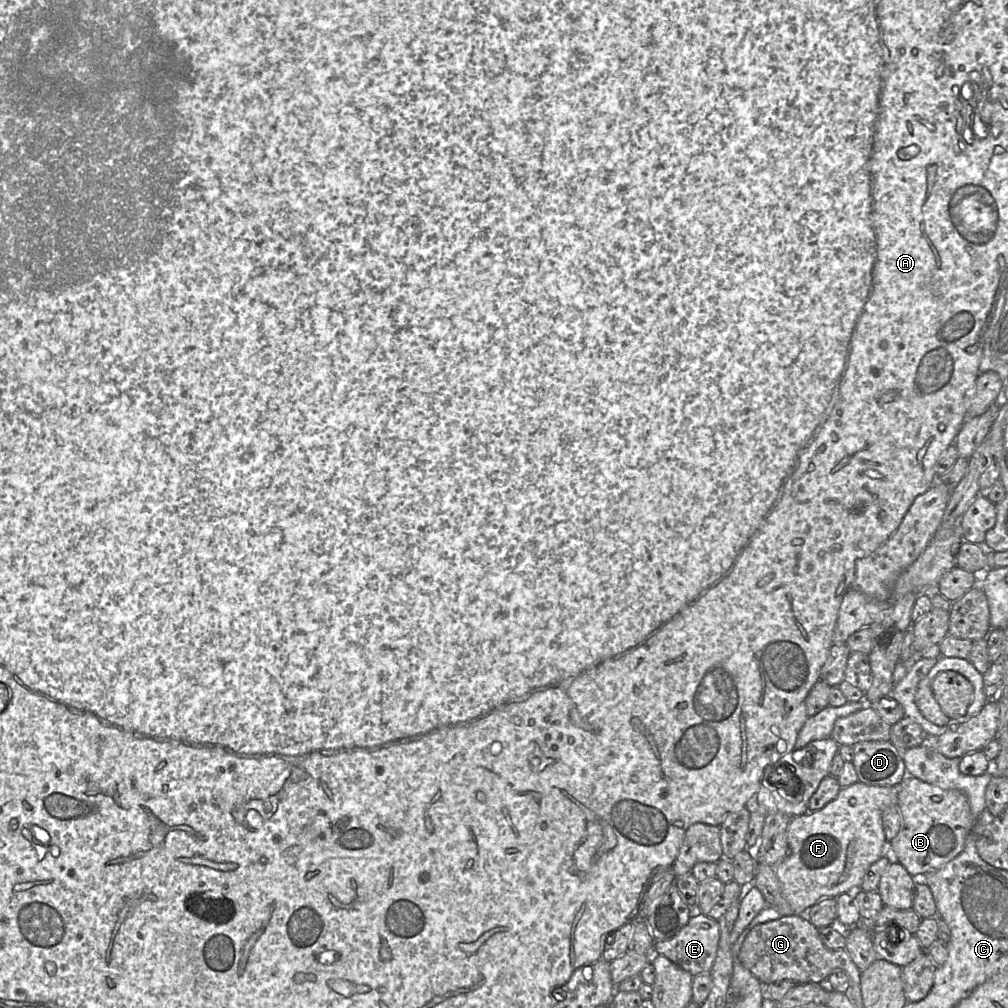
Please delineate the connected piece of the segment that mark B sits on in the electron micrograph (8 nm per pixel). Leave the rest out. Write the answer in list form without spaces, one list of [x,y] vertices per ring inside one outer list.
[[[915,777],[904,778],[895,787],[902,826],[888,845],[894,859],[915,876],[935,871],[959,855],[976,821],[967,796],[958,790],[943,789]]]

